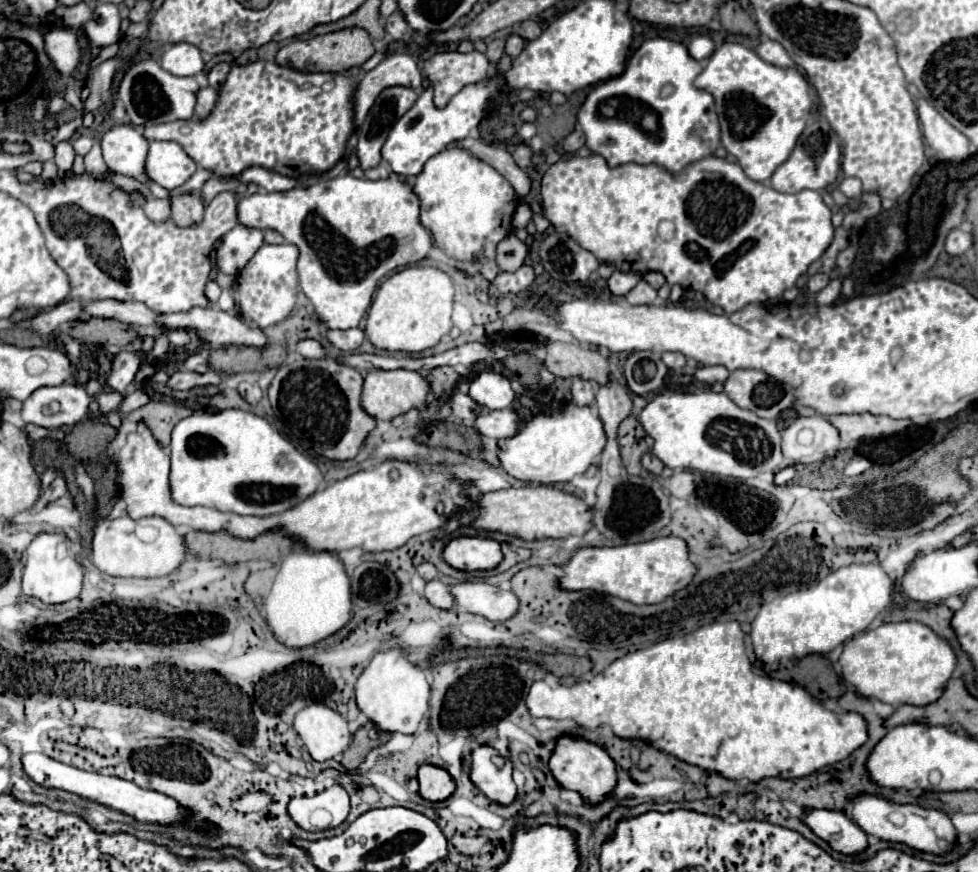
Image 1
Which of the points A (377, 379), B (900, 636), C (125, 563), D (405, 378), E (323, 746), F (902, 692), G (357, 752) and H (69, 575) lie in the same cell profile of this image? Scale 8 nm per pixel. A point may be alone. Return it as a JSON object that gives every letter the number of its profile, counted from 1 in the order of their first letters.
{"A":1,"B":2,"C":3,"D":1,"E":4,"F":2,"G":5,"H":6}

